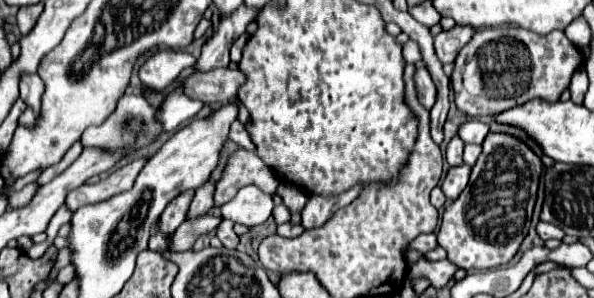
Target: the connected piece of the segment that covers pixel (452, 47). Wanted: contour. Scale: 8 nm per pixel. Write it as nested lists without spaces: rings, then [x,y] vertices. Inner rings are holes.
[[[454,25],[450,31],[442,31],[434,39],[436,55],[442,63],[454,63],[460,49],[472,39],[474,27],[458,27]]]

